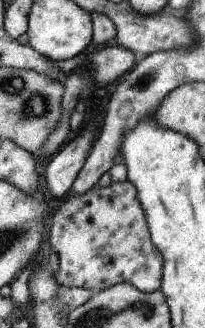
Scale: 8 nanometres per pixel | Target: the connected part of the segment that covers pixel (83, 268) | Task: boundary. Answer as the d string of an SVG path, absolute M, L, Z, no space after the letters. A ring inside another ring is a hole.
M117 182L105 187L96 184L81 196L72 193L66 196L56 209L47 243L59 258L59 270L55 280L61 287L83 288L92 295L121 283L129 283L147 294L161 288L165 258L161 256L161 250L157 250L157 246L153 244L149 226L145 226L141 202L137 200L137 190L129 182Z

